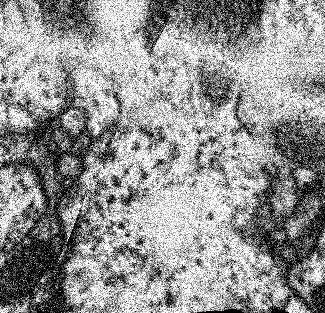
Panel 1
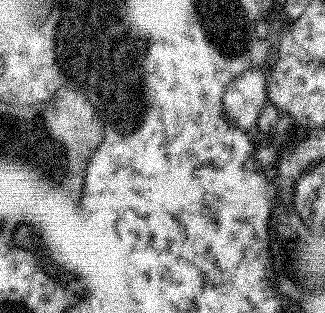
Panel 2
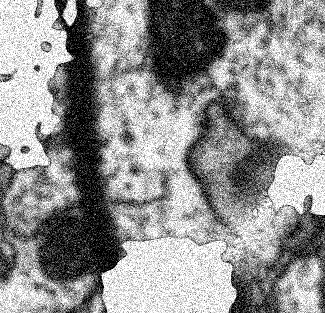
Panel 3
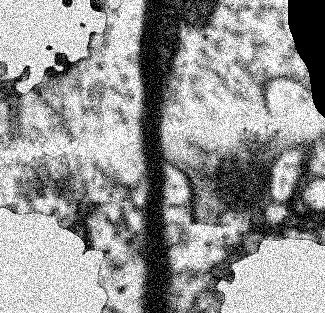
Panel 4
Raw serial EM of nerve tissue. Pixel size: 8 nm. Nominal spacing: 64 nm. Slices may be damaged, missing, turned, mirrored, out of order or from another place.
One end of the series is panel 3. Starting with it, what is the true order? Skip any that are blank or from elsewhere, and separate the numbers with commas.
3, 4, 1, 2

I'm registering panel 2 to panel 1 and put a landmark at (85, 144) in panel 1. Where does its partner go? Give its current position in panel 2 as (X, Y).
(251, 134)

